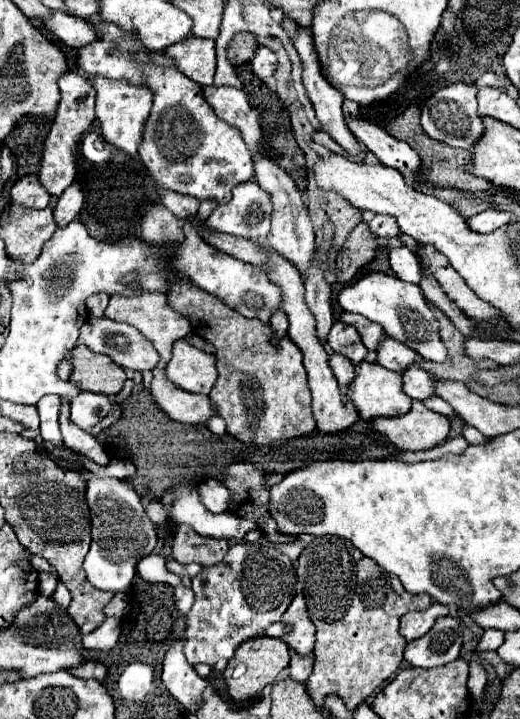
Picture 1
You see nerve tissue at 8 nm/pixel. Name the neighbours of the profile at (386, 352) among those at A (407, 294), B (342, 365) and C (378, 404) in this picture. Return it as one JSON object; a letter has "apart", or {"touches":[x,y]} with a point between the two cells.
{"A":{"touches":[402,342]},"B":"apart","C":{"touches":[388,368]}}

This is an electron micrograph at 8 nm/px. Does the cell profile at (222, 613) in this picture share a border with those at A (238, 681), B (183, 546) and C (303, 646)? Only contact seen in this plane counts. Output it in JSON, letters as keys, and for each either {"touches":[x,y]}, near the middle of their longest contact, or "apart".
{"A":{"touches":[237,647]},"B":{"touches":[220,560]},"C":{"touches":[280,618]}}

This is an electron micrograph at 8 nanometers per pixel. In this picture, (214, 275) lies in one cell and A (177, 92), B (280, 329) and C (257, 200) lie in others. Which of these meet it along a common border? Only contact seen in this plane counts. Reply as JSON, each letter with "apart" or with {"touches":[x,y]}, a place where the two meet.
{"A":{"touches":[210,199]},"B":{"touches":[272,314]},"C":{"touches":[210,214]}}

